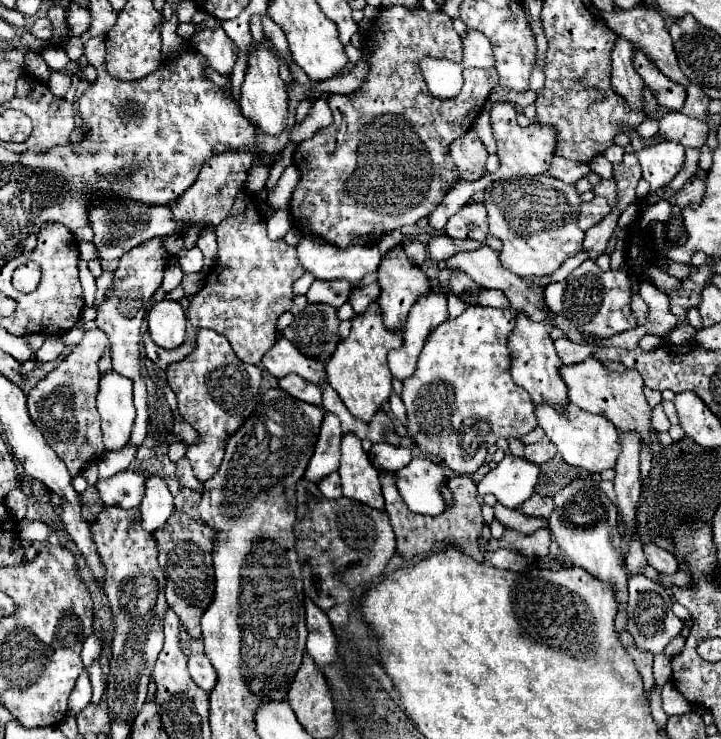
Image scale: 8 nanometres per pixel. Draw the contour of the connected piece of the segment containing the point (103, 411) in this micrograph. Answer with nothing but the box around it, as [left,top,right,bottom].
[97,370,135,450]

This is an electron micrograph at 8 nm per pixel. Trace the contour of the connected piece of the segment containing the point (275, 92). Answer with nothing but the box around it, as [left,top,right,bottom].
[241,42,287,136]

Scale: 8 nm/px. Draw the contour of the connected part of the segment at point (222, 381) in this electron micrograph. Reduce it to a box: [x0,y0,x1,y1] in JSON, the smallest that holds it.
[167,328,261,482]

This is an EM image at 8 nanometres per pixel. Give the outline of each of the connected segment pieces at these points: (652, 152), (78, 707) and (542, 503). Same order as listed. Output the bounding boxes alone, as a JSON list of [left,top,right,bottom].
[[633,140,685,192],[67,670,91,716],[521,494,555,518]]

